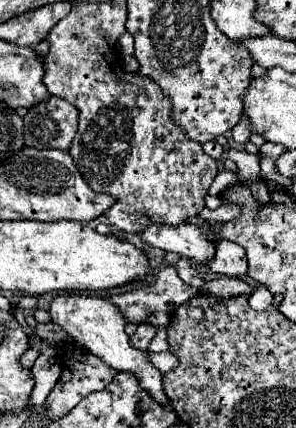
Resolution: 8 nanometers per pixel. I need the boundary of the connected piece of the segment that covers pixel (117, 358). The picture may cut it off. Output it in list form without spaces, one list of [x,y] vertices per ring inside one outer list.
[[[57,295],[51,301],[49,313],[53,317],[53,323],[61,325],[79,345],[83,345],[93,355],[101,357],[113,369],[135,373],[141,387],[145,391],[149,391],[149,395],[157,403],[161,403],[161,405],[167,403],[163,383],[161,383],[161,379],[163,379],[161,371],[151,363],[147,351],[141,351],[141,349],[131,345],[127,333],[123,331],[125,319],[117,313],[117,307],[113,307],[113,303],[105,301],[103,297],[91,297],[91,295]]]

